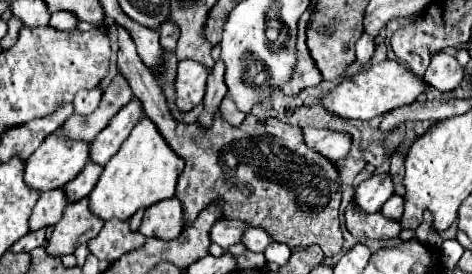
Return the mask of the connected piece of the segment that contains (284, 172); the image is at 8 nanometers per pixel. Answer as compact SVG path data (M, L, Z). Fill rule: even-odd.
M120 28L118 30L118 68L126 76L134 98L140 100L144 114L158 126L158 132L166 140L166 144L180 156L184 158L186 166L178 178L176 186L176 198L182 202L186 210L186 226L194 222L194 218L202 212L202 208L210 206L210 202L218 202L220 198L224 200L224 210L222 218L224 220L242 220L250 226L262 226L272 240L282 242L290 248L300 248L300 246L312 246L318 244L324 252L324 256L332 258L338 256L342 250L342 230L340 230L340 220L338 220L338 206L340 206L340 176L336 166L322 158L318 152L310 150L302 142L302 132L298 126L284 124L276 118L266 118L260 122L256 116L248 114L246 120L242 122L240 128L230 126L220 114L214 116L212 126L202 128L198 122L196 124L178 124L170 118L168 112L162 112L162 88L148 70L148 66L138 58L136 46L130 38L130 34Z

